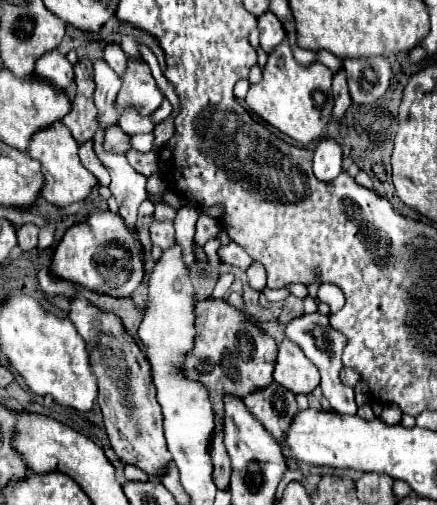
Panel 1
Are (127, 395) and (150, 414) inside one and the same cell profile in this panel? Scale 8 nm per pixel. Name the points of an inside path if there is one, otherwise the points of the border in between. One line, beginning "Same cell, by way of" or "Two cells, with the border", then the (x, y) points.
Same cell, by way of (142, 400)

